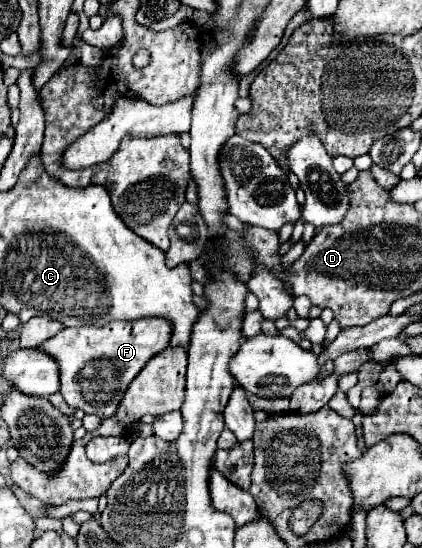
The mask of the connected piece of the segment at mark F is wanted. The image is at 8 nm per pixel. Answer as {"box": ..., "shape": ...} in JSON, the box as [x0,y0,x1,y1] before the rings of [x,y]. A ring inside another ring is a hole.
{"box":[37,320,171,418],"shape":[[[135,320],[135,324],[123,324],[115,322],[107,328],[63,328],[57,336],[51,340],[45,340],[37,350],[51,356],[59,366],[59,382],[61,382],[61,394],[65,402],[73,408],[81,408],[85,414],[95,414],[99,418],[109,418],[115,414],[115,408],[127,388],[127,384],[141,372],[141,368],[147,364],[151,356],[167,348],[167,340],[171,338],[171,326],[167,326],[165,320]],[[87,364],[97,364],[97,376],[81,376],[81,370]]]}

